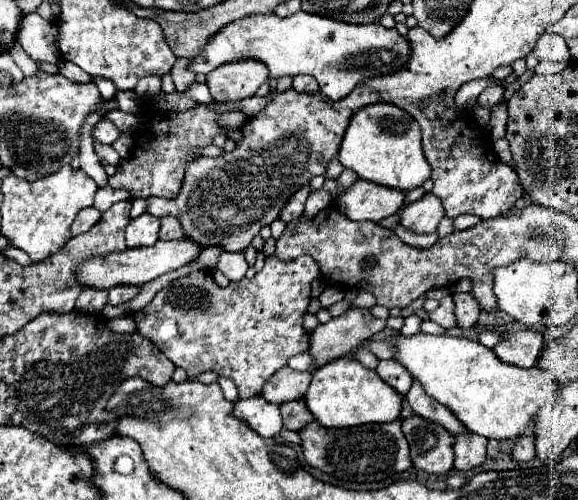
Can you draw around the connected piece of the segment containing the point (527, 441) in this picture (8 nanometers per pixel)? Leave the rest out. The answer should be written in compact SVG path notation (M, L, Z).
M524 436L516 442L516 446L512 448L512 458L514 460L532 460L536 456L536 448L534 448L534 436Z

